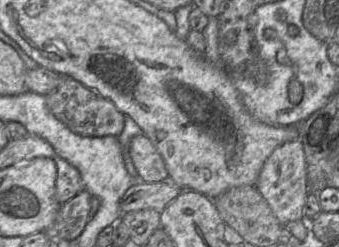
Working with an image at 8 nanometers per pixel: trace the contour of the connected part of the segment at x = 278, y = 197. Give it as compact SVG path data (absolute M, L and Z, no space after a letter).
M300 139L284 142L275 148L267 158L256 183L258 191L283 226L304 218L304 205L309 192L304 155L304 148Z

